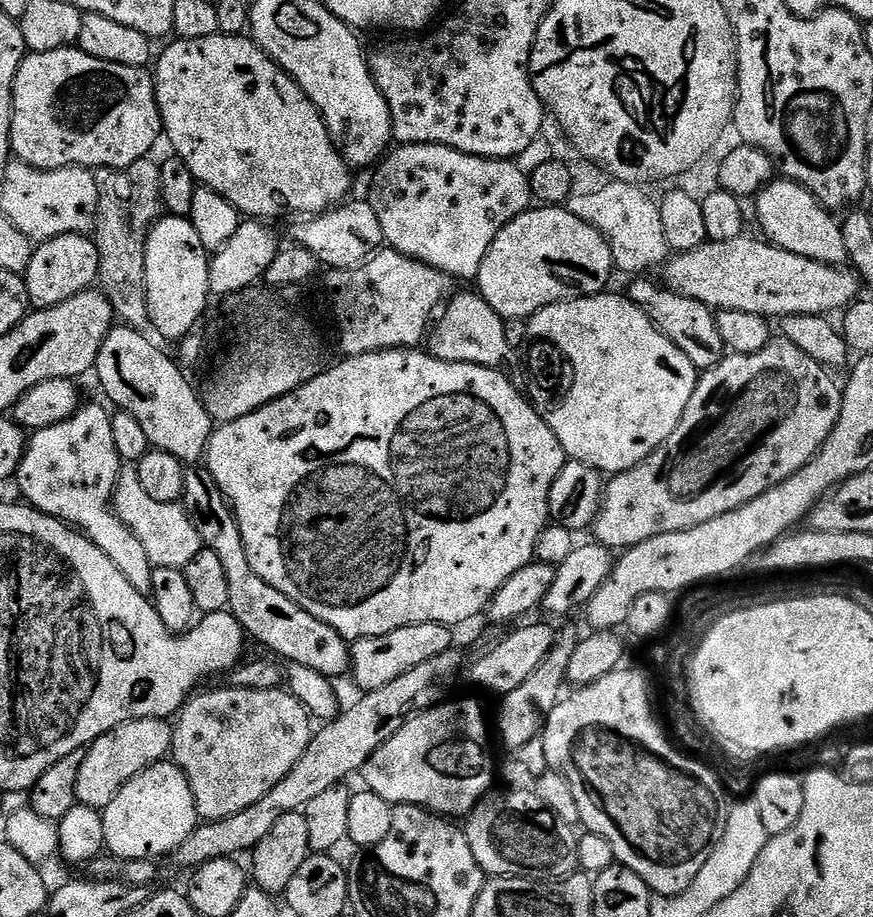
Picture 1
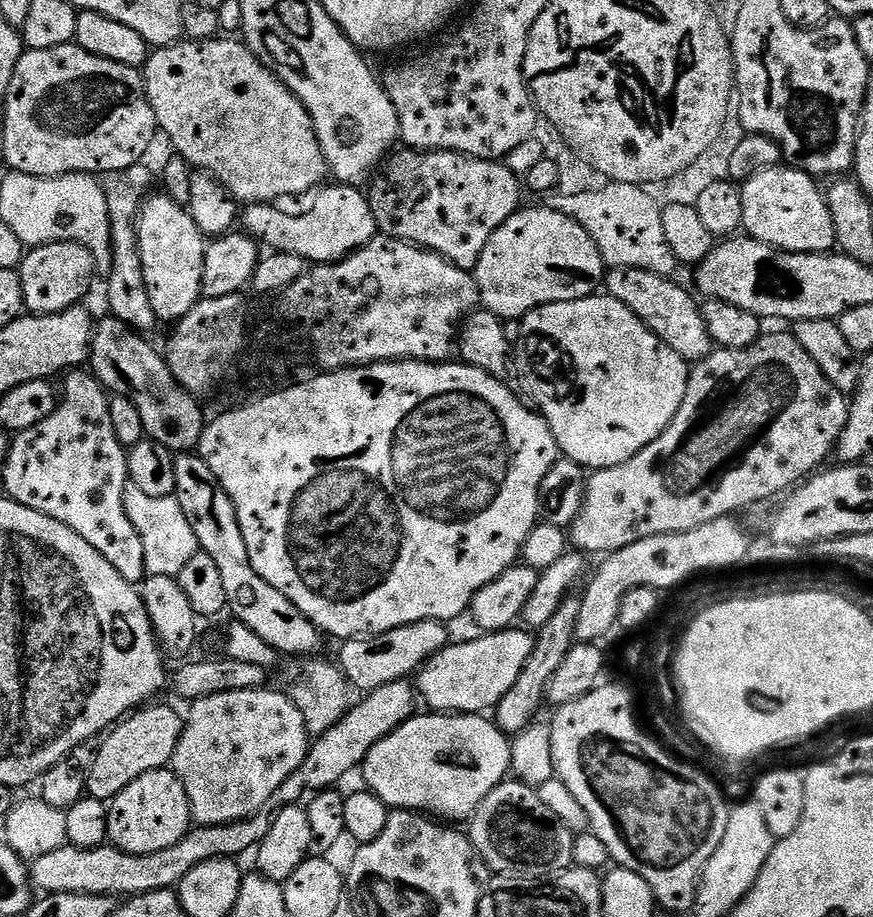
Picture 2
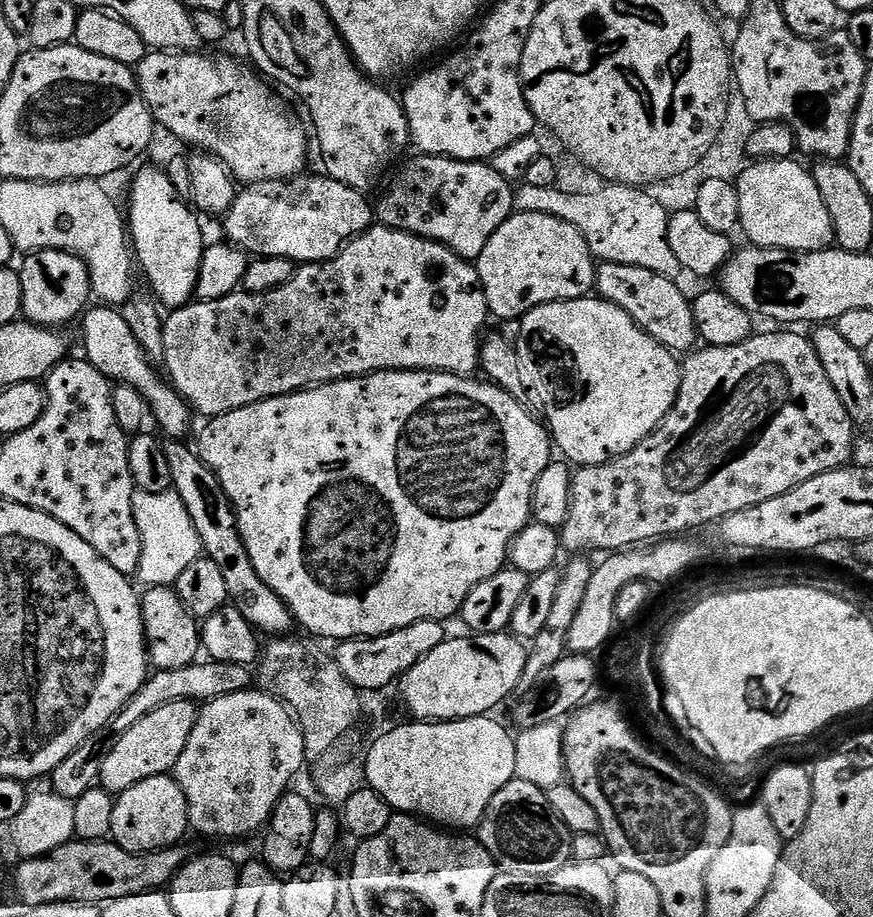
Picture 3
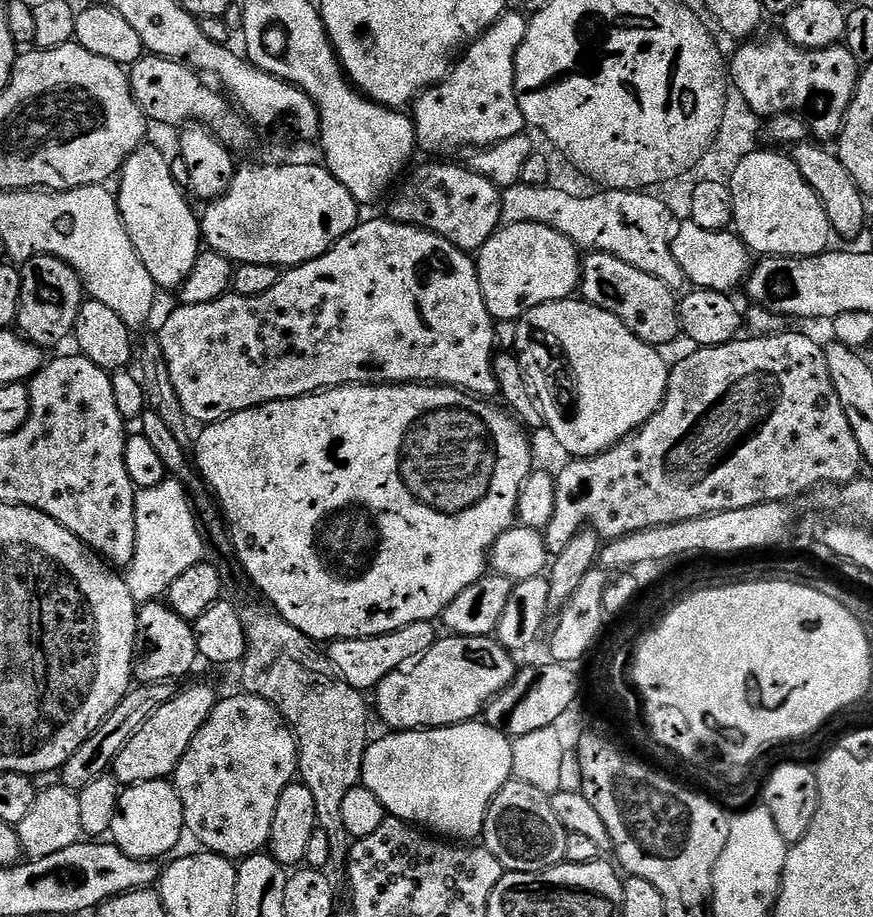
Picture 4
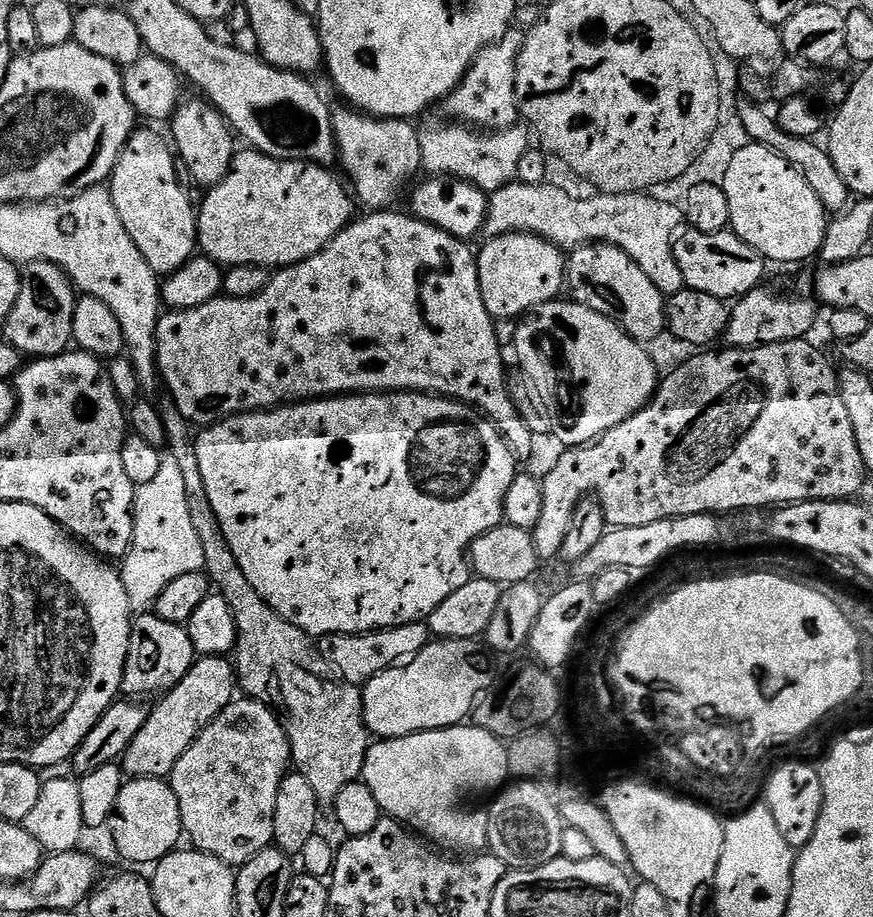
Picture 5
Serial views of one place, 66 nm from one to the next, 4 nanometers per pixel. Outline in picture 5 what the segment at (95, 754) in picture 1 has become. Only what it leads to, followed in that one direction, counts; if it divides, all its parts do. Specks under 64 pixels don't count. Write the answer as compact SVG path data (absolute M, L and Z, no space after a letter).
M206 656L197 659L188 676L182 678L170 691L163 693L160 705L149 711L146 722L138 730L134 742L124 752L122 768L129 777L138 780L162 780L171 777L178 758L226 710L238 692L236 670L231 659L223 656Z

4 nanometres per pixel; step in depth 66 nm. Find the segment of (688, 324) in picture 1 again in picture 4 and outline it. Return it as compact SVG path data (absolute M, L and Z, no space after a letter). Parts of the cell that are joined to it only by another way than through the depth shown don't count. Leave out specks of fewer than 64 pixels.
M588 252L583 257L580 265L580 287L578 292L588 304L593 304L610 314L614 314L614 318L618 318L623 322L635 336L642 338L642 342L653 346L665 346L664 344L670 343L675 336L679 337L681 335L677 293L668 288L666 282L662 282L650 274L642 274L642 270L622 262L622 258L614 258L605 252Z

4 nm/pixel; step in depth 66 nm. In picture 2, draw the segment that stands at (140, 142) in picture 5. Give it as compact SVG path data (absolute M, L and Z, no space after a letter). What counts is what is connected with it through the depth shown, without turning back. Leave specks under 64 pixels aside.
M152 194L144 201L140 209L140 257L142 258L142 274L146 278L146 294L150 294L150 306L154 306L157 321L175 322L181 320L202 298L202 266L206 237L200 233L194 218L187 207L175 204L166 194Z

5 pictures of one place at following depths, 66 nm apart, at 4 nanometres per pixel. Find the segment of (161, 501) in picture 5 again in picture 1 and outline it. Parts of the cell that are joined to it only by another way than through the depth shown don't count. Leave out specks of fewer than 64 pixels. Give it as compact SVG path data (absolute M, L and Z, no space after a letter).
M124 466L120 469L120 477L116 483L114 511L122 518L122 522L142 542L146 549L146 558L150 558L153 568L170 566L185 568L194 559L202 547L200 535L194 530L190 518L184 513L179 503L167 504L154 502L146 490L142 490L142 482L138 482L135 467Z

